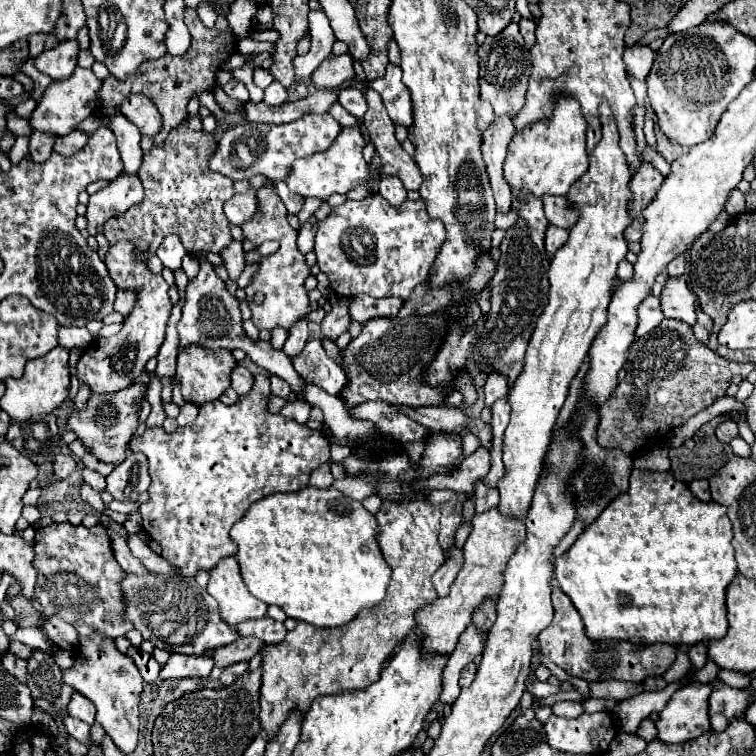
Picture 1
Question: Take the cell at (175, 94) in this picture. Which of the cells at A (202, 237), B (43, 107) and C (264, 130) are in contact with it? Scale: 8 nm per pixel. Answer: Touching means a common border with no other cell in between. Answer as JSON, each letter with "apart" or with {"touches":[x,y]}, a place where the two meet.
{"A":{"touches":[169,133]},"B":{"touches":[97,97]},"C":"apart"}

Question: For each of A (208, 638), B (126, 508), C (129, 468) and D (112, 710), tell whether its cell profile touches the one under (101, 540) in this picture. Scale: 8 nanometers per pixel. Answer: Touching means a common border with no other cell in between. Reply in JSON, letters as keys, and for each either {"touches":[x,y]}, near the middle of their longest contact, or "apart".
{"A":{"touches":[123,602]},"B":"apart","C":"apart","D":{"touches":[97,632]}}

